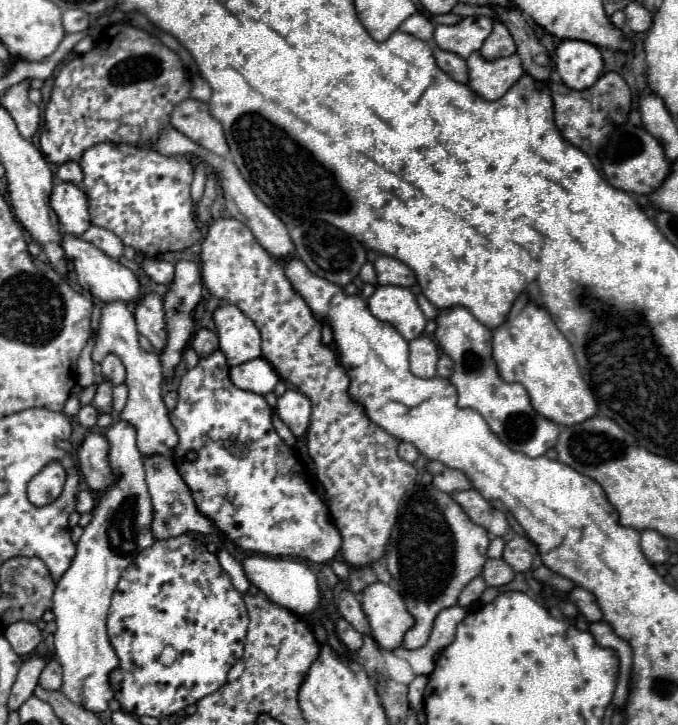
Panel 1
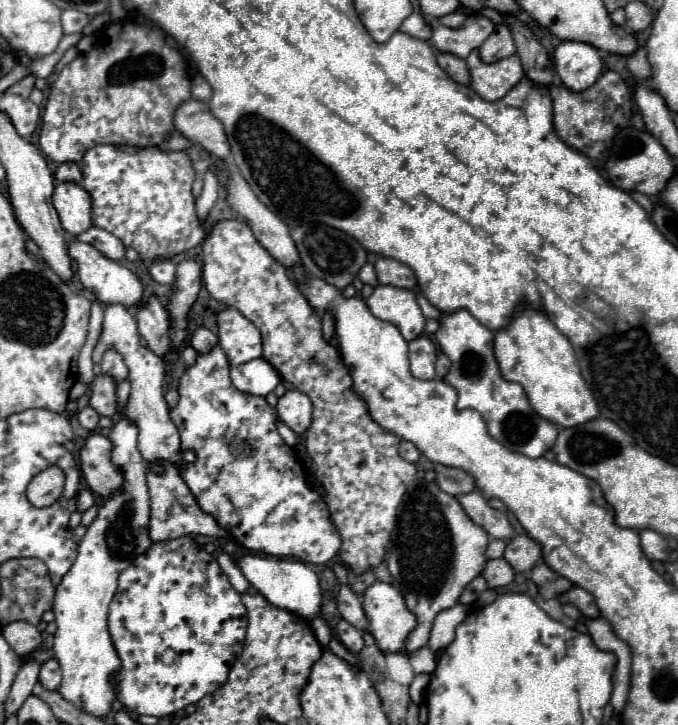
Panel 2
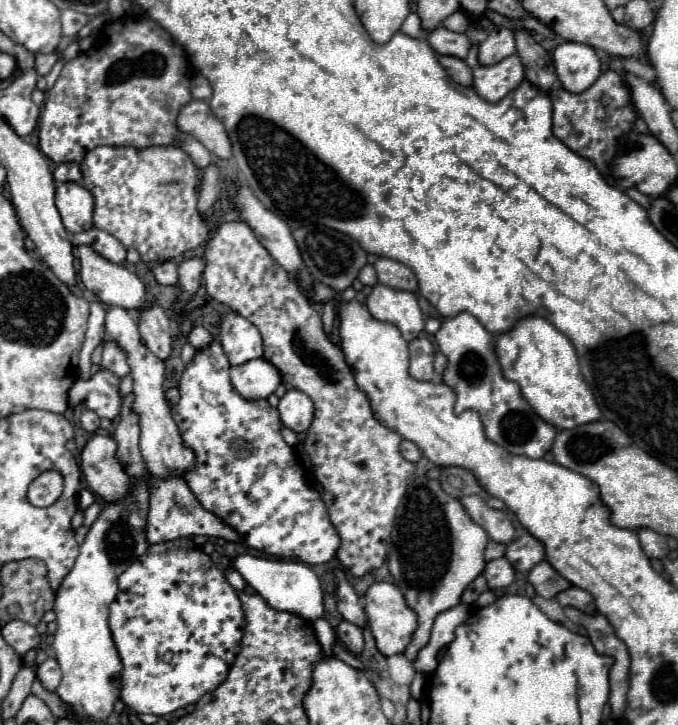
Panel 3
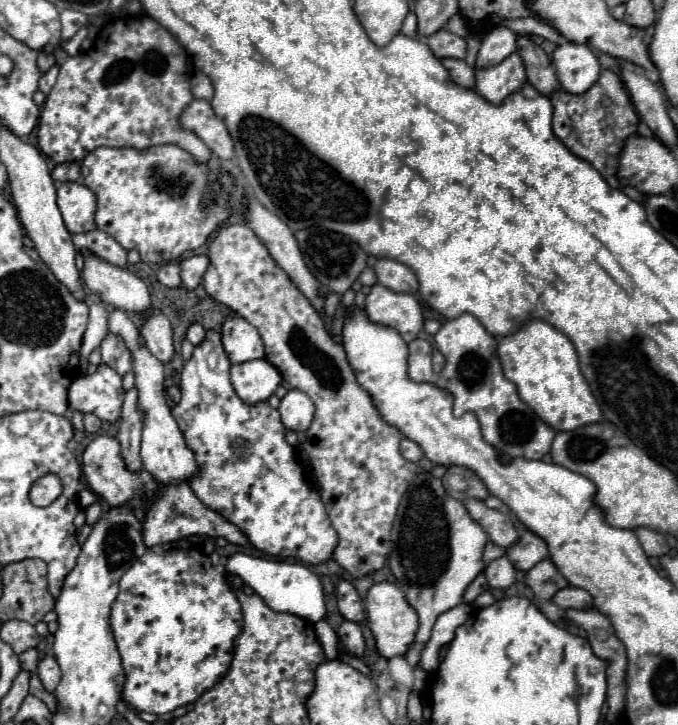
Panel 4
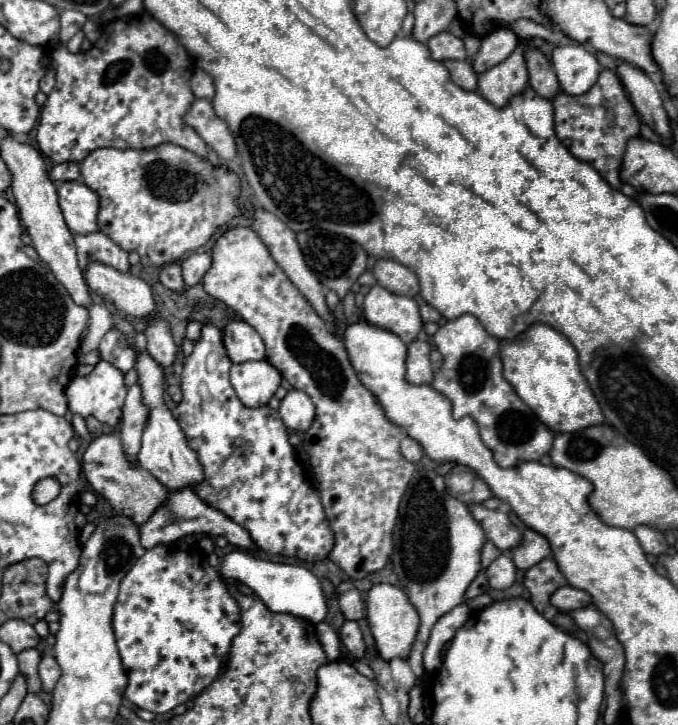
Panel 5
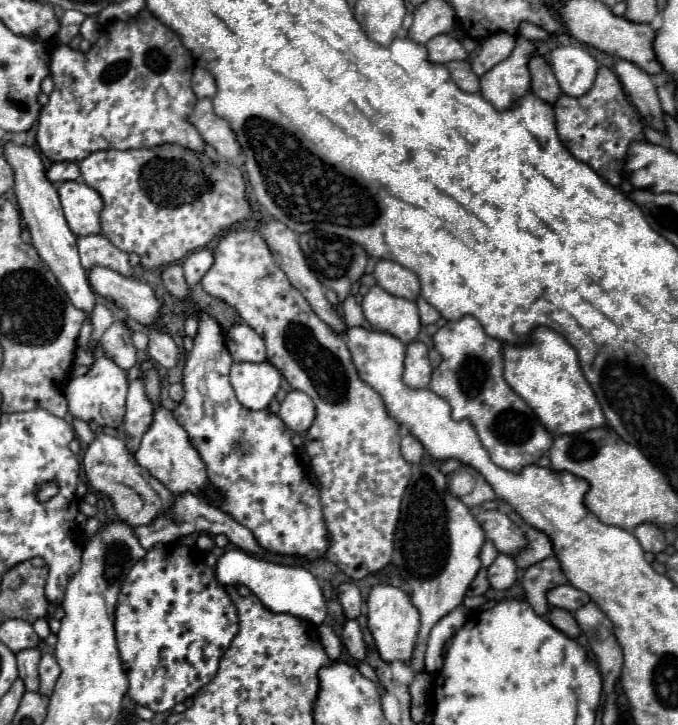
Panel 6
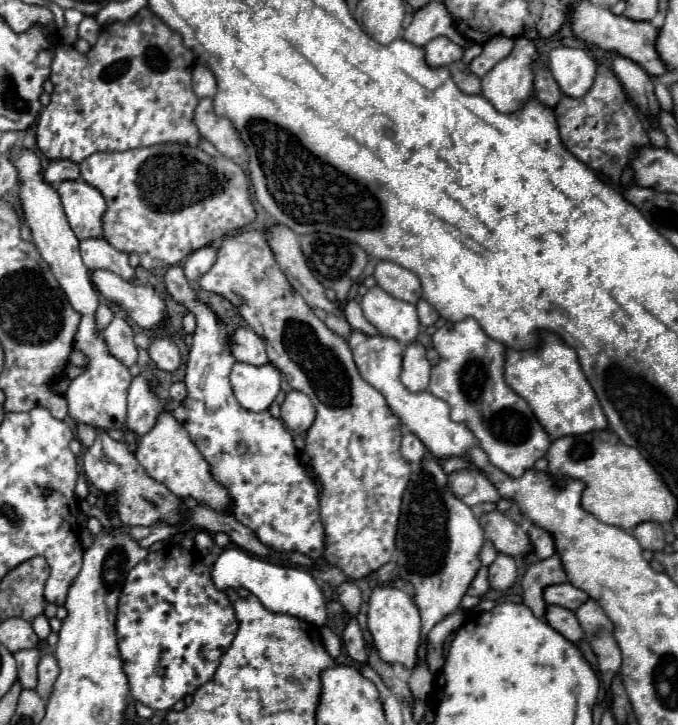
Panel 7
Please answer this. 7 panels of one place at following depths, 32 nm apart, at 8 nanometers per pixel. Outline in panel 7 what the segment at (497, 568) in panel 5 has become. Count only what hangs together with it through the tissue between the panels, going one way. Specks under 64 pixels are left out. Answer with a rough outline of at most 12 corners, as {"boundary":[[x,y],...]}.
{"boundary":[[506,554],[488,566],[494,590],[508,590],[516,580],[514,558]]}

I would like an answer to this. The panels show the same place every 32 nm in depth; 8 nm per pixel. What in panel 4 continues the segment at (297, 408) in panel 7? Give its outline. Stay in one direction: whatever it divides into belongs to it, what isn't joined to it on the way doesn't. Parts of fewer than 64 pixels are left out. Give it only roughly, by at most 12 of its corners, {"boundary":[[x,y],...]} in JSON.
{"boundary":[[300,390],[280,400],[282,424],[306,432],[314,418],[312,400]]}

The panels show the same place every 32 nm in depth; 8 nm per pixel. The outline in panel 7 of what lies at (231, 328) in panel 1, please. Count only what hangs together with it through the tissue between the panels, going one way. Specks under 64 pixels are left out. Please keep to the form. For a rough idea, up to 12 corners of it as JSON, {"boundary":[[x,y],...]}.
{"boundary":[[246,328],[232,336],[232,354],[252,366],[268,364],[264,340]]}

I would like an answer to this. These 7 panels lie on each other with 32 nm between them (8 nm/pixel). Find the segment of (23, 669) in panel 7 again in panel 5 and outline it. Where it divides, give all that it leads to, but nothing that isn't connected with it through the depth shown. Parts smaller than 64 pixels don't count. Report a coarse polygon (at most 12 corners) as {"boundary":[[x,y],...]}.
{"boundary":[[36,648],[18,654],[20,674],[26,678],[28,690],[36,692],[50,704],[38,678],[40,652]]}

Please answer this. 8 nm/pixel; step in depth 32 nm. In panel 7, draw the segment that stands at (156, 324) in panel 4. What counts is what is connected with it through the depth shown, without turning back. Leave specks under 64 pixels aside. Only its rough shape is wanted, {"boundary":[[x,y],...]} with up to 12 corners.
{"boundary":[[156,336],[148,352],[158,370],[174,372],[182,356],[168,336]]}

